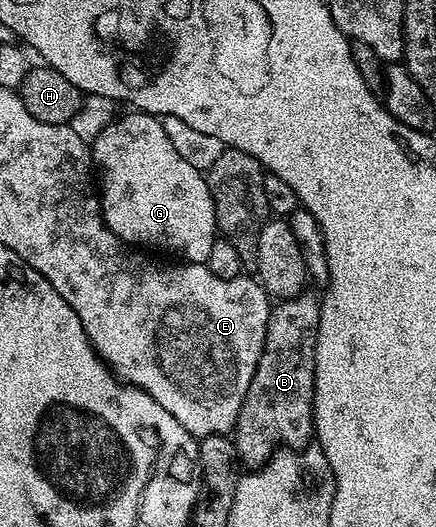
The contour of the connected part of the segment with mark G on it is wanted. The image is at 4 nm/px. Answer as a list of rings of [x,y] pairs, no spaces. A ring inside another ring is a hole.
[[[138,110],[124,112],[127,112],[124,116],[123,113],[116,115],[90,145],[97,180],[101,185],[101,207],[107,228],[128,246],[138,246],[143,250],[160,248],[188,264],[206,264],[209,250],[213,250],[213,242],[217,238],[213,194],[207,185],[206,175],[189,166],[189,162],[177,154],[173,142],[169,142],[169,134],[165,134],[160,117]]]

